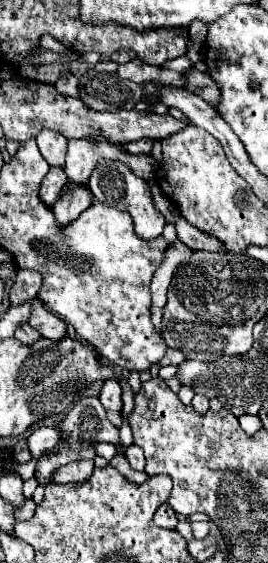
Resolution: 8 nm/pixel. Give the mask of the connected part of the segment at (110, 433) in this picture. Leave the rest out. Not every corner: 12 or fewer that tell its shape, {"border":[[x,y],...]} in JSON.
{"border":[[78,394],[58,420],[64,446],[38,460],[46,482],[68,462],[94,458],[100,442],[118,446],[98,396]]}

